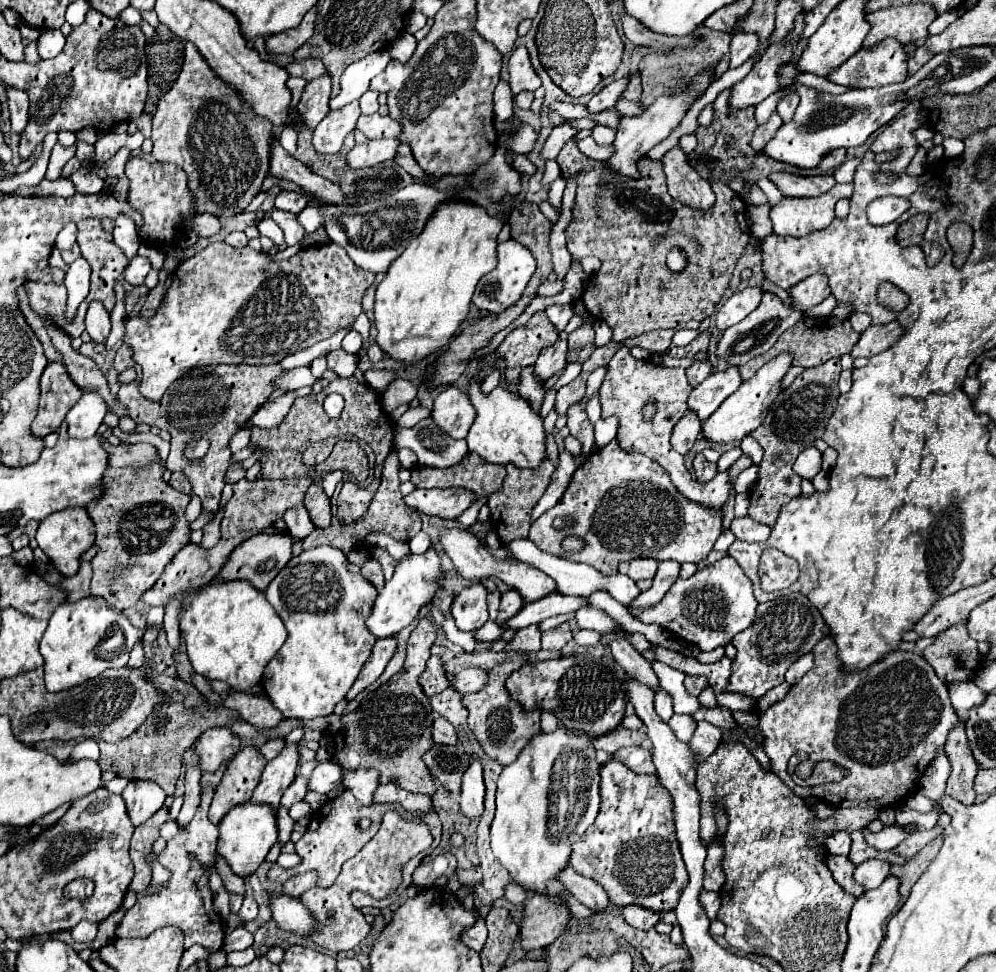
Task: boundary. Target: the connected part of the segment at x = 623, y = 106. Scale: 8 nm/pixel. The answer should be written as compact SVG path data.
M620 99L616 103L616 109L622 113L622 115L630 115L630 117L636 117L640 115L646 107L640 107L640 103L632 103L632 101L626 101L626 99Z

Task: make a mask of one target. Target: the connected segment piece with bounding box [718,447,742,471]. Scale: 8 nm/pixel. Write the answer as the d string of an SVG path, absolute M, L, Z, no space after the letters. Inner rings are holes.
M734 447L734 449L726 451L726 453L722 453L722 457L718 459L718 471L726 471L740 455L742 455L742 449L738 449L738 447Z

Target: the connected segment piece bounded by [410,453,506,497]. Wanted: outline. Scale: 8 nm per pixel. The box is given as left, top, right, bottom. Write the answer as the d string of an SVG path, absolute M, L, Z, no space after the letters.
M468 453L454 467L434 469L434 467L416 465L410 469L410 473L412 473L412 483L416 487L422 487L422 489L464 487L474 491L478 497L486 497L498 491L506 477L504 465L488 463L476 453Z

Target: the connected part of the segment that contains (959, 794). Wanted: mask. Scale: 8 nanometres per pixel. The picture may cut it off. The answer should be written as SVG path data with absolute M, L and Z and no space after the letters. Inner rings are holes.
M960 721L956 727L950 729L946 739L946 753L952 765L952 773L948 777L948 795L958 799L962 805L972 805L976 801L974 791L974 777L978 771L978 763L974 761L968 739L964 731L964 721Z

